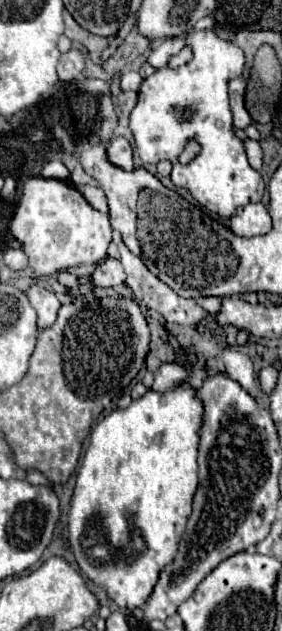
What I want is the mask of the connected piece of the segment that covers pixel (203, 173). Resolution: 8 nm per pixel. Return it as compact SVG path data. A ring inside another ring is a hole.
M192 31L186 35L184 45L192 49L192 59L186 65L176 67L176 69L168 67L168 61L180 53L182 37L164 39L156 49L150 51L148 63L156 71L142 81L142 87L138 91L138 103L130 113L130 129L134 133L134 141L136 141L136 147L138 147L142 161L154 165L154 163L158 163L158 159L170 159L174 163L174 169L170 175L172 183L184 187L208 211L212 211L224 219L230 219L238 207L244 207L246 203L260 201L264 195L264 189L266 189L262 173L252 169L248 163L244 141L240 141L234 135L232 111L230 111L230 101L228 101L228 83L242 75L244 65L246 65L246 57L238 45L218 37L216 31ZM192 139L198 141L202 149L188 165L180 165L178 155L182 153L186 143Z

